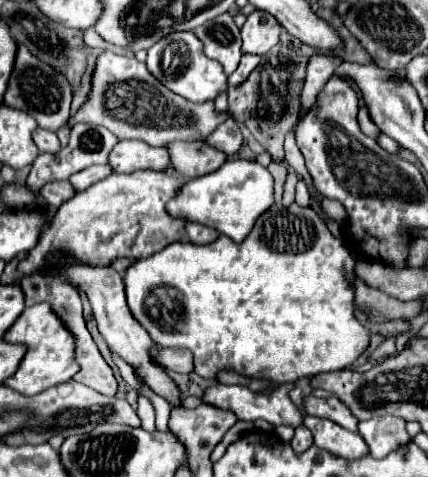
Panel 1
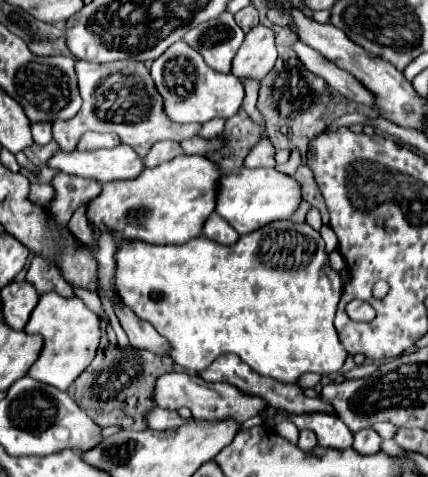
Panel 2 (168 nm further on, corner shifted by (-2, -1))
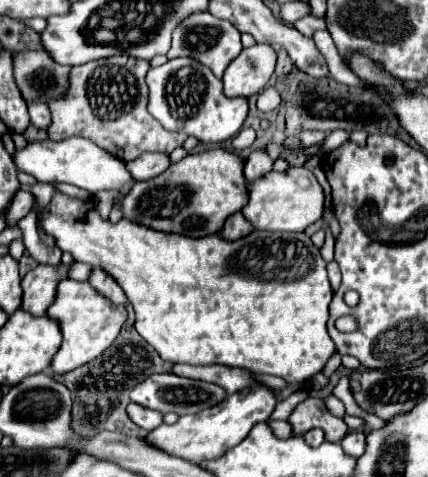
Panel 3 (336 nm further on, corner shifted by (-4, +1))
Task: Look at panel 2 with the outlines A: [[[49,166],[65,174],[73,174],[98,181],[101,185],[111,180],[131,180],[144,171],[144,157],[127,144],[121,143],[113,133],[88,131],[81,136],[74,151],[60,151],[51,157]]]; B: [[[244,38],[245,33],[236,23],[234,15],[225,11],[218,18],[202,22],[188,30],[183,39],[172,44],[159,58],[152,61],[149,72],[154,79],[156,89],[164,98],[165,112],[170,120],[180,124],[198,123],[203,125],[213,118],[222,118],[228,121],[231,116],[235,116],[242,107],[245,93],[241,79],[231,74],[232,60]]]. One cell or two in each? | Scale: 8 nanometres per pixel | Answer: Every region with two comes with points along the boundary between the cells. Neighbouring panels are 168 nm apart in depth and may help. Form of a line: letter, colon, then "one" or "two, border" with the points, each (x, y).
A: two, border (120, 142), (113, 147), (93, 149), (91, 151), (74, 149)
B: two, border (182, 39), (211, 67), (230, 73)

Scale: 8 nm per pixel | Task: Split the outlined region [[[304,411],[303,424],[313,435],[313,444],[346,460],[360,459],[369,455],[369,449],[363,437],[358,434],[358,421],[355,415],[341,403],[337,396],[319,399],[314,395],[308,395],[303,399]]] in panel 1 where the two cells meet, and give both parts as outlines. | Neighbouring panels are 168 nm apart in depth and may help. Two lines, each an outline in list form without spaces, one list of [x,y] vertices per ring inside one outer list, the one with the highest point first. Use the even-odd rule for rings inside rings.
[[[311,394],[304,397],[303,402],[307,415],[329,419],[348,431],[358,432],[358,421],[355,415],[352,415],[352,412],[344,403],[341,403],[337,396],[319,399]]]
[[[307,415],[303,424],[313,435],[313,444],[346,460],[369,455],[369,449],[358,432],[348,431],[329,419]]]

